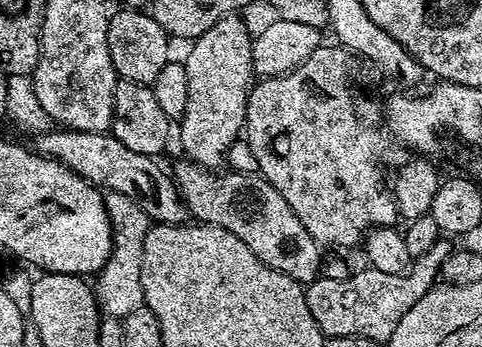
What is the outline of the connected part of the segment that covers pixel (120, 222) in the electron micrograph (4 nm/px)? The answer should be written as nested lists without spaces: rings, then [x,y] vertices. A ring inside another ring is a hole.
[[[107,192],[103,198],[103,205],[111,223],[111,256],[103,263],[103,269],[98,272],[97,279],[94,281],[94,298],[103,316],[121,318],[129,314],[129,310],[137,310],[137,306],[143,303],[141,286],[143,242],[153,222],[143,213],[141,206],[129,202],[125,194]]]

